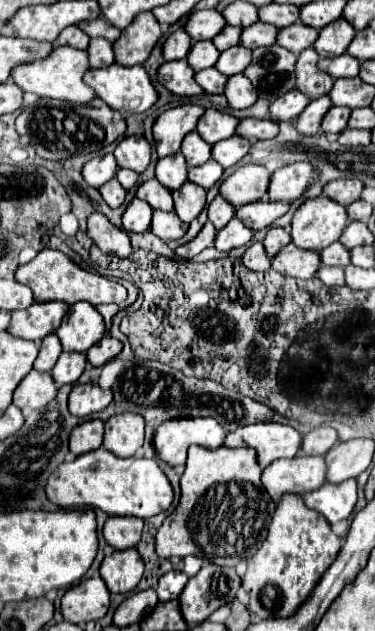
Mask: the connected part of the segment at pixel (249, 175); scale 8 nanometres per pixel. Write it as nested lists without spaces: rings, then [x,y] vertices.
[[[246,164],[220,184],[220,196],[238,208],[242,204],[260,200],[268,190],[268,182],[270,172],[264,166]]]

